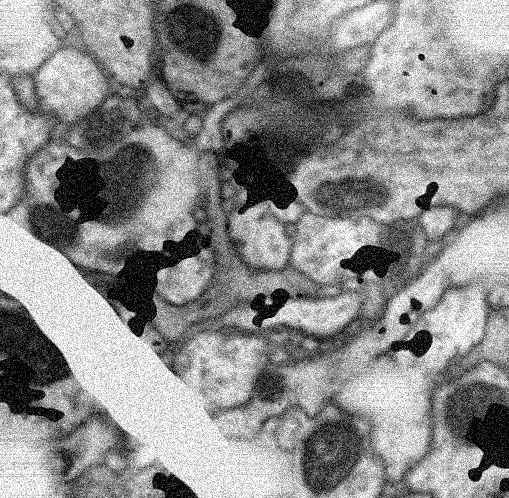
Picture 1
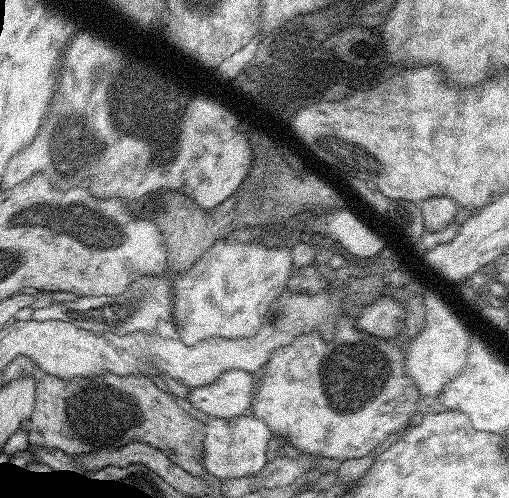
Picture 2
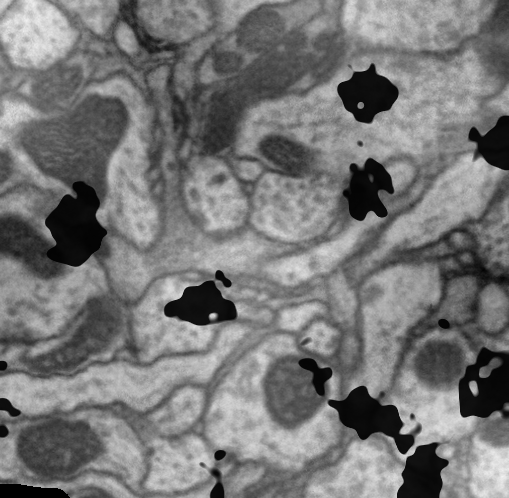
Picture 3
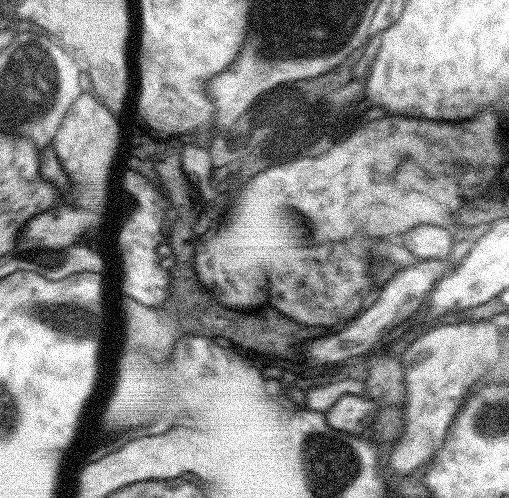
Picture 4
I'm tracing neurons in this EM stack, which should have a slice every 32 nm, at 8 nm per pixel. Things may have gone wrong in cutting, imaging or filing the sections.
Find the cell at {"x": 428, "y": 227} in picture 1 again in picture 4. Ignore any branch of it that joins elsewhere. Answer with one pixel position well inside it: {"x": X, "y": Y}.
{"x": 432, "y": 242}

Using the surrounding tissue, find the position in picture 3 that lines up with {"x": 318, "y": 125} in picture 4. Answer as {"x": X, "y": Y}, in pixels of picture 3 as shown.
{"x": 300, "y": 57}

